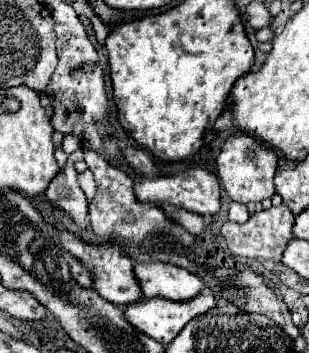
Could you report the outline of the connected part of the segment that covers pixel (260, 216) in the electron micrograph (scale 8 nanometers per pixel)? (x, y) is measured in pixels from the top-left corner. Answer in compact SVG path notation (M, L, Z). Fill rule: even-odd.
M279 205L279 207L271 207L267 211L257 211L249 217L247 223L223 223L221 227L221 235L229 247L229 251L233 255L241 257L255 257L255 259L271 259L271 261L281 261L281 253L285 249L285 245L293 239L293 233L291 233L291 227L293 227L293 213L285 207L285 205Z

